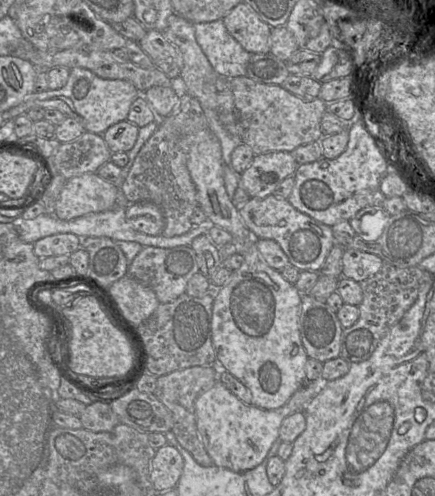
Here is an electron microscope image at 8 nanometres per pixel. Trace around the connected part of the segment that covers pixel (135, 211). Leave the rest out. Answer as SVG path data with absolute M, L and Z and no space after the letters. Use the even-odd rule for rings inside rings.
M152 202L132 203L126 210L126 221L135 230L150 236L162 235L164 217Z

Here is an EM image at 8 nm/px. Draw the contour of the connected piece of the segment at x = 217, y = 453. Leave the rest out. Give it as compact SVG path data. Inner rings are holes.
M323 378L306 382L283 406L264 410L244 403L217 380L196 398L194 404L197 431L213 464L234 472L244 472L258 466L279 438L282 421L298 411L303 411L305 415L305 407L318 395L326 382L328 381Z

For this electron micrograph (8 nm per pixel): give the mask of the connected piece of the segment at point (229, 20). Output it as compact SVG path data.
M244 2L235 6L224 18L230 35L248 53L269 53L272 28Z

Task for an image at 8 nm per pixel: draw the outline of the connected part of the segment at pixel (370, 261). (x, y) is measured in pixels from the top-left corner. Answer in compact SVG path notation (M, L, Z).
M345 248L342 263L342 277L359 283L377 273L383 265L383 260L371 253Z

